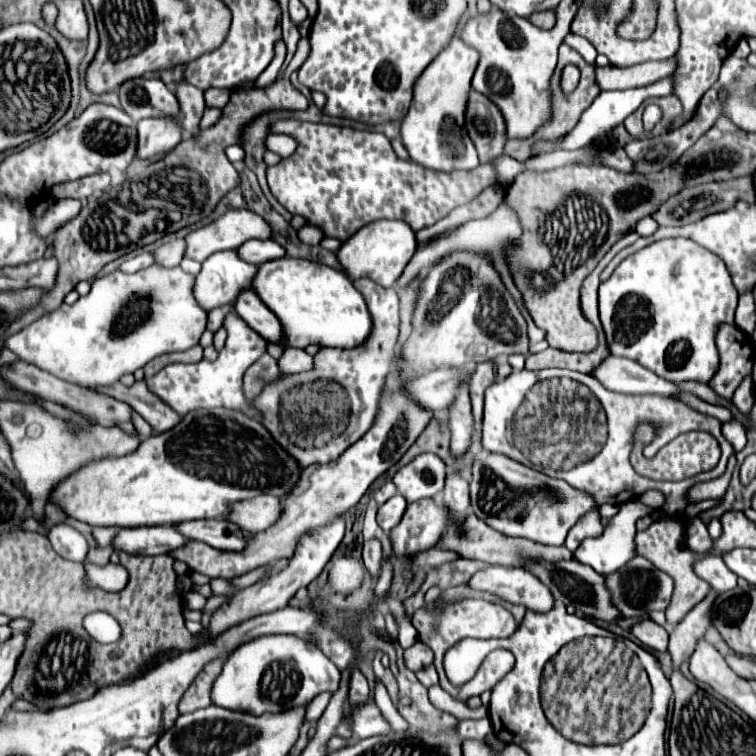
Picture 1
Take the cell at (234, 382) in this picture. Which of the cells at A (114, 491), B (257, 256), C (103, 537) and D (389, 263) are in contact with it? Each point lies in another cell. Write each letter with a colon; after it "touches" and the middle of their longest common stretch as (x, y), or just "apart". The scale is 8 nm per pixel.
A: touches (222, 406)
B: apart
C: apart
D: apart

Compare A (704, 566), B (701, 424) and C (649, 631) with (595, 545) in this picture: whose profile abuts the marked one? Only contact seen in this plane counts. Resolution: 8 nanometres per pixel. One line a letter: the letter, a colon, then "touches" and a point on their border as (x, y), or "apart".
A: apart
B: touches (628, 500)
C: apart

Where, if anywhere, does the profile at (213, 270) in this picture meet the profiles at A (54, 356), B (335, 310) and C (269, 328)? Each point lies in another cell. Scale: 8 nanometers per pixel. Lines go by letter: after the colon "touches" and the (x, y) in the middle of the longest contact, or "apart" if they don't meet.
A: touches (195, 298)
B: touches (254, 276)
C: touches (238, 293)

